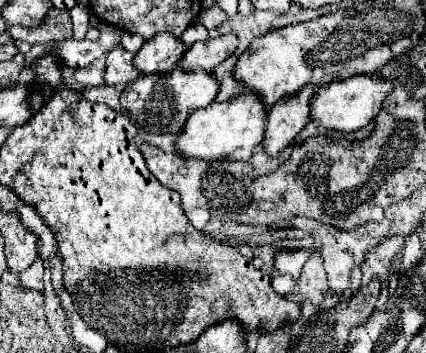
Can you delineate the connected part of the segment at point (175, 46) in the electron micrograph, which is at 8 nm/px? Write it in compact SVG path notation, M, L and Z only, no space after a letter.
M158 33L150 41L142 45L142 49L134 57L134 67L142 75L152 75L152 73L166 73L172 71L180 57L184 55L186 47L182 41L170 33Z

